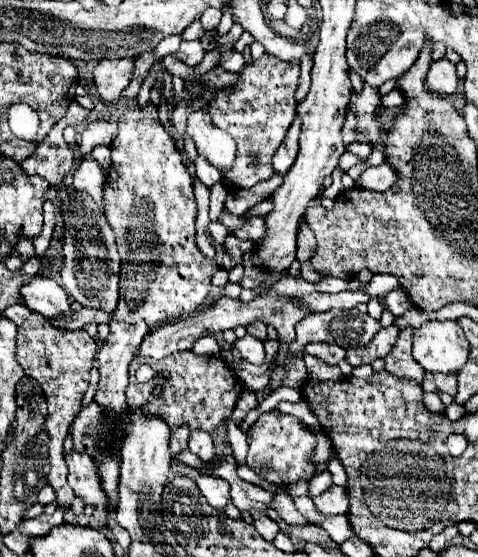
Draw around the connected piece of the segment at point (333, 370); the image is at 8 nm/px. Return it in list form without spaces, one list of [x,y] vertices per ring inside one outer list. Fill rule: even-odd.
[[[304,355],[304,361],[306,361],[306,369],[308,369],[308,375],[314,377],[314,379],[320,379],[320,381],[326,381],[326,379],[340,379],[342,373],[340,373],[340,367],[338,365],[328,365],[326,361],[318,361],[318,357],[312,357],[312,355]]]

